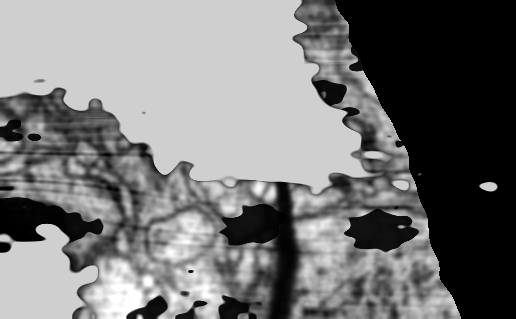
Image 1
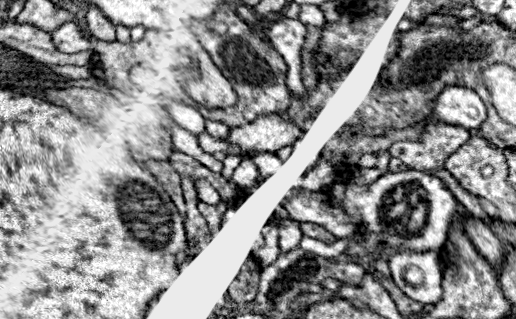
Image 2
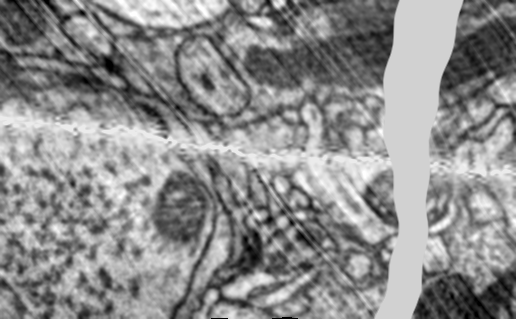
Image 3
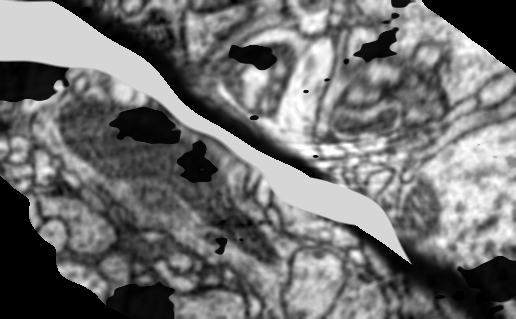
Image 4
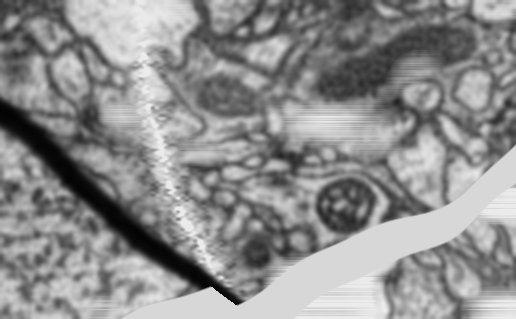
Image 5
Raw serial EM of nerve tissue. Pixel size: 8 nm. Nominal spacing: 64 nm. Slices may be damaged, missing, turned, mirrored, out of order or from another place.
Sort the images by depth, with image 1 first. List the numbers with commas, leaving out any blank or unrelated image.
1, 4, 3, 5, 2

